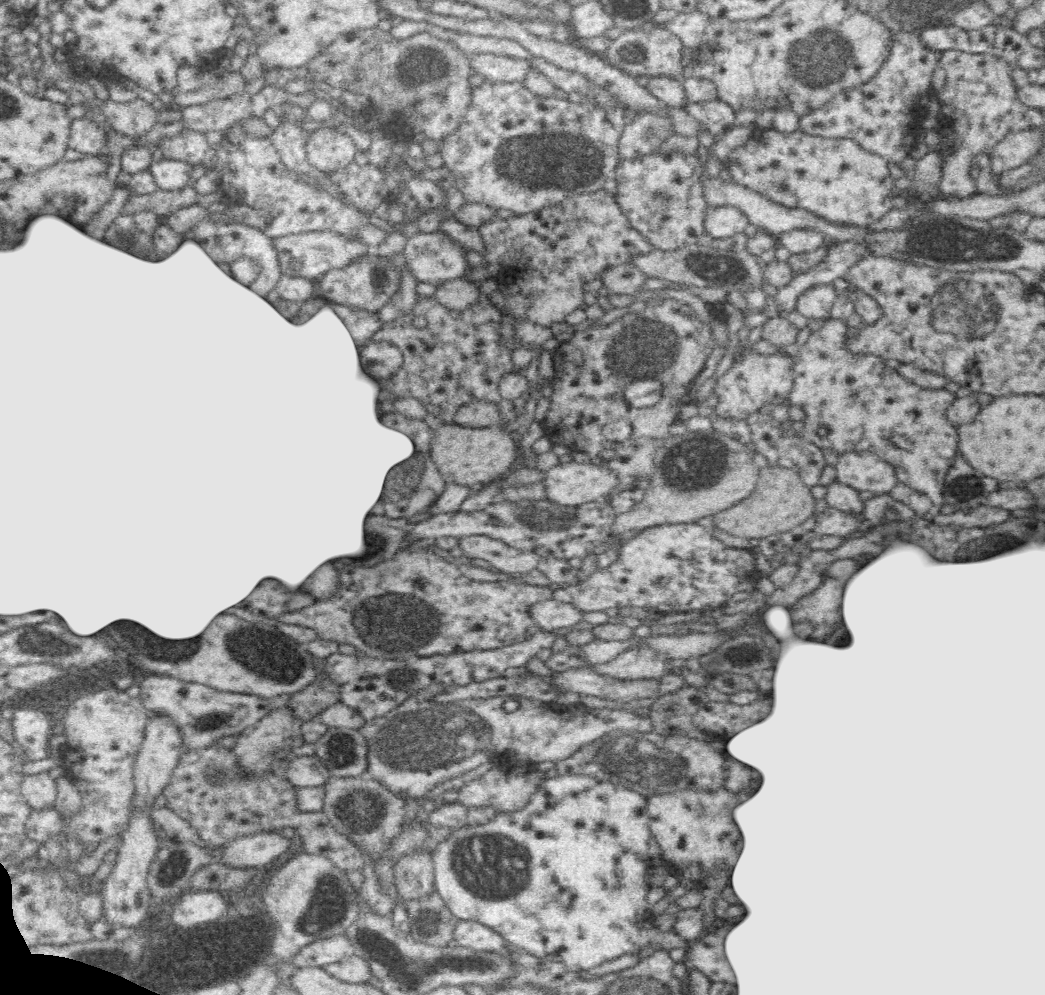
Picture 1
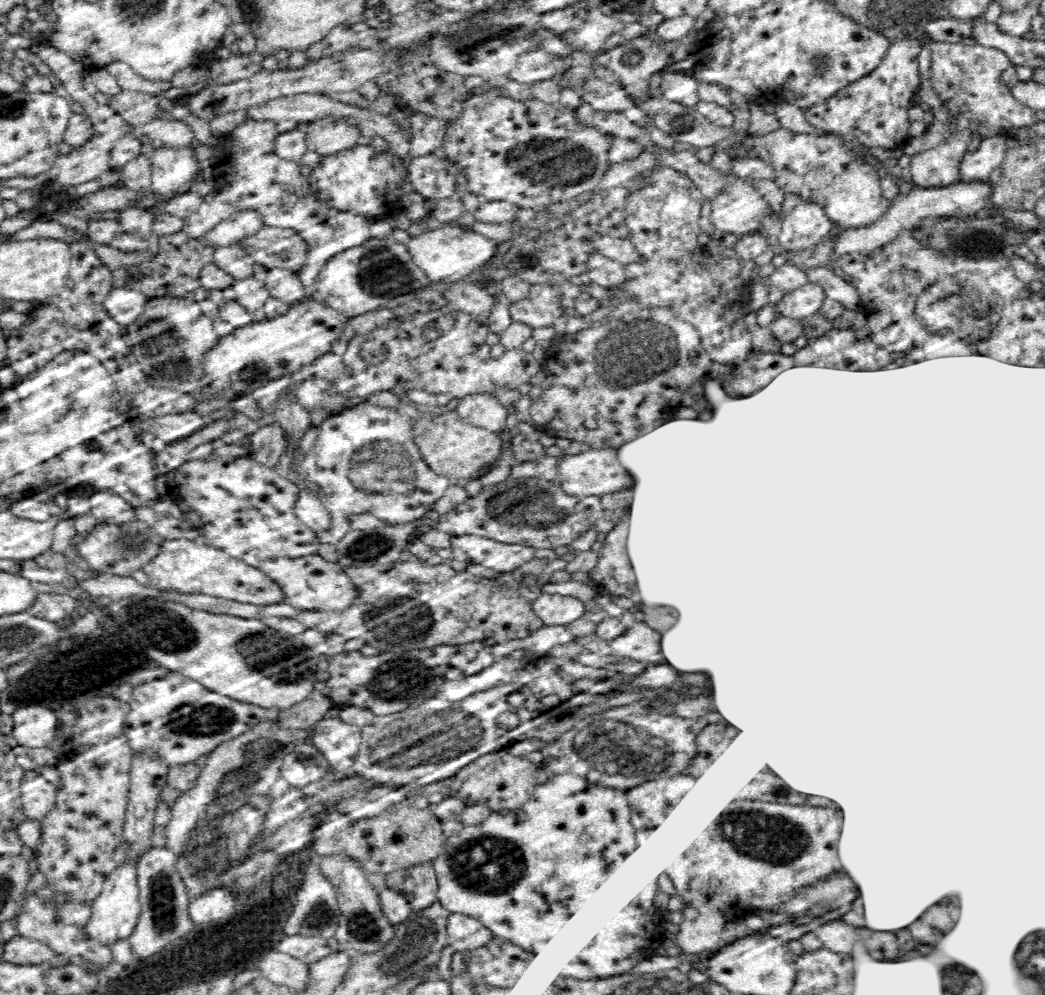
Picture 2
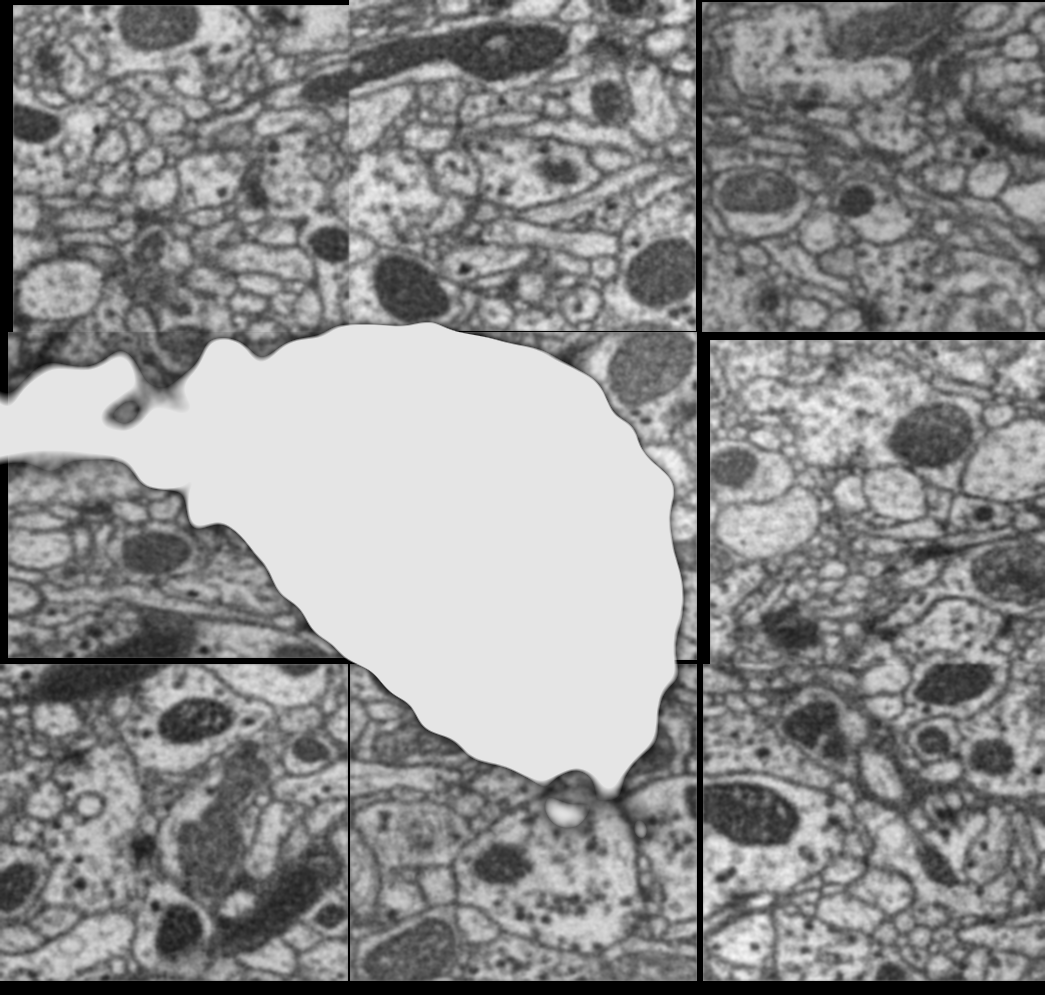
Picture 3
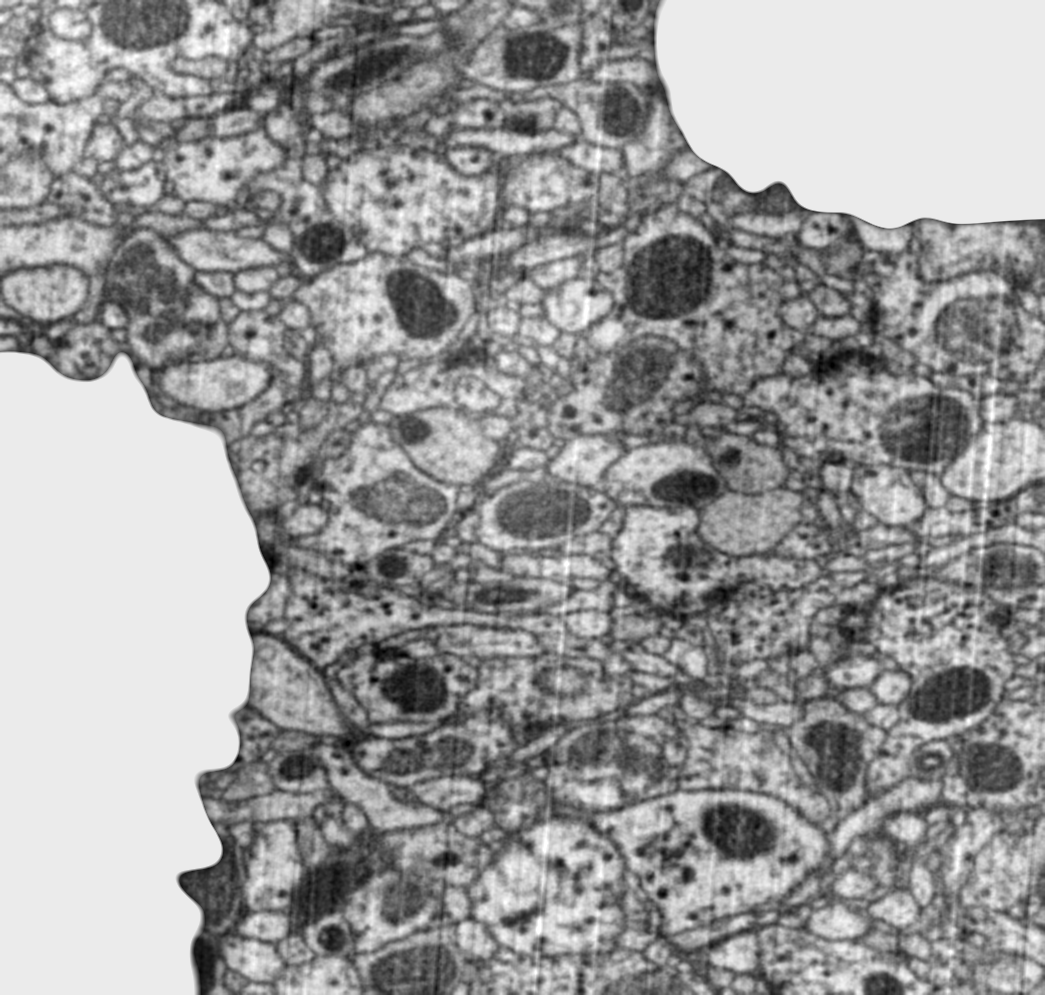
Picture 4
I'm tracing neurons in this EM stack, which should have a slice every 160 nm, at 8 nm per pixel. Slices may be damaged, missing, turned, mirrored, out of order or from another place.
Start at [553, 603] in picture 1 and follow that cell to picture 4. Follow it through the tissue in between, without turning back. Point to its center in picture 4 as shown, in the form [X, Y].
[586, 624]

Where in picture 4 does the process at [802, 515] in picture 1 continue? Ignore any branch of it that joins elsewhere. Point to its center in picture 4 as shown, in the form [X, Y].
[741, 525]

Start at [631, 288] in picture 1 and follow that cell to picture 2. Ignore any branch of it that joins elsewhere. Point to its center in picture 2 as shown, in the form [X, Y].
[604, 272]

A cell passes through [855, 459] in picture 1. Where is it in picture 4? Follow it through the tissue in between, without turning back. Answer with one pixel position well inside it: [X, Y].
[889, 493]

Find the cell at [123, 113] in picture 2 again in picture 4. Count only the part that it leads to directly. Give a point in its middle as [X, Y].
[162, 109]

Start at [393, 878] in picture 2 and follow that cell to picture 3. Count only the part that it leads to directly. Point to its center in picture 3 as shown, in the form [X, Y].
[437, 883]

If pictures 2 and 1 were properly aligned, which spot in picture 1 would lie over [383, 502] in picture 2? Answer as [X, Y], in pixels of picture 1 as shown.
[390, 509]

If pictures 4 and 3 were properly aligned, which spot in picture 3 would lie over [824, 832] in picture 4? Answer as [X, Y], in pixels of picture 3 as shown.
[829, 818]

